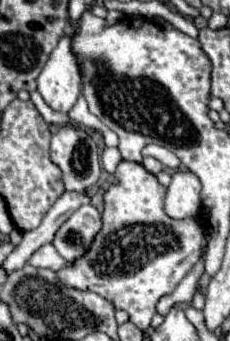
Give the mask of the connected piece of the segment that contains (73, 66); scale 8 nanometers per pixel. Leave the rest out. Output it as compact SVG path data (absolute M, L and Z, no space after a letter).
M73 29L59 39L39 73L37 83L37 91L55 111L67 113L75 105L81 91L81 65L73 53Z

